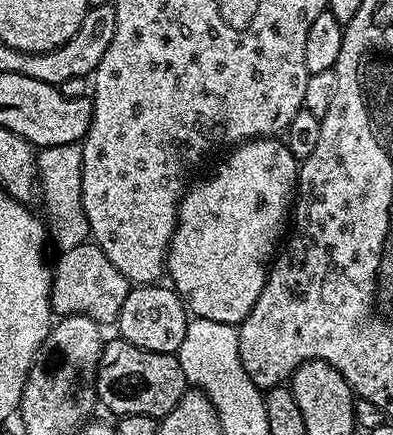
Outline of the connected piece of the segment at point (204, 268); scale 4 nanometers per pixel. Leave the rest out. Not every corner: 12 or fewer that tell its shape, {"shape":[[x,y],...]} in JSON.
{"shape":[[280,137],[233,146],[180,199],[166,275],[238,325],[294,203]]}

